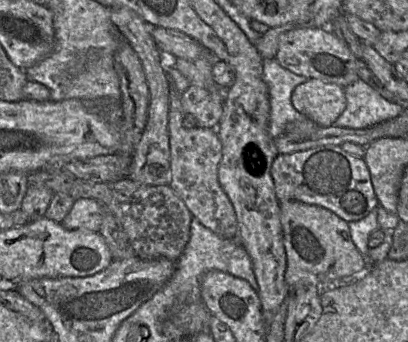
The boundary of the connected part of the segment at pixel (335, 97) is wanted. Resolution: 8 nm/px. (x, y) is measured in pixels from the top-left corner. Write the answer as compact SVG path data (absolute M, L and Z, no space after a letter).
M317 78L298 85L291 101L297 111L318 126L333 125L346 108L344 88Z

